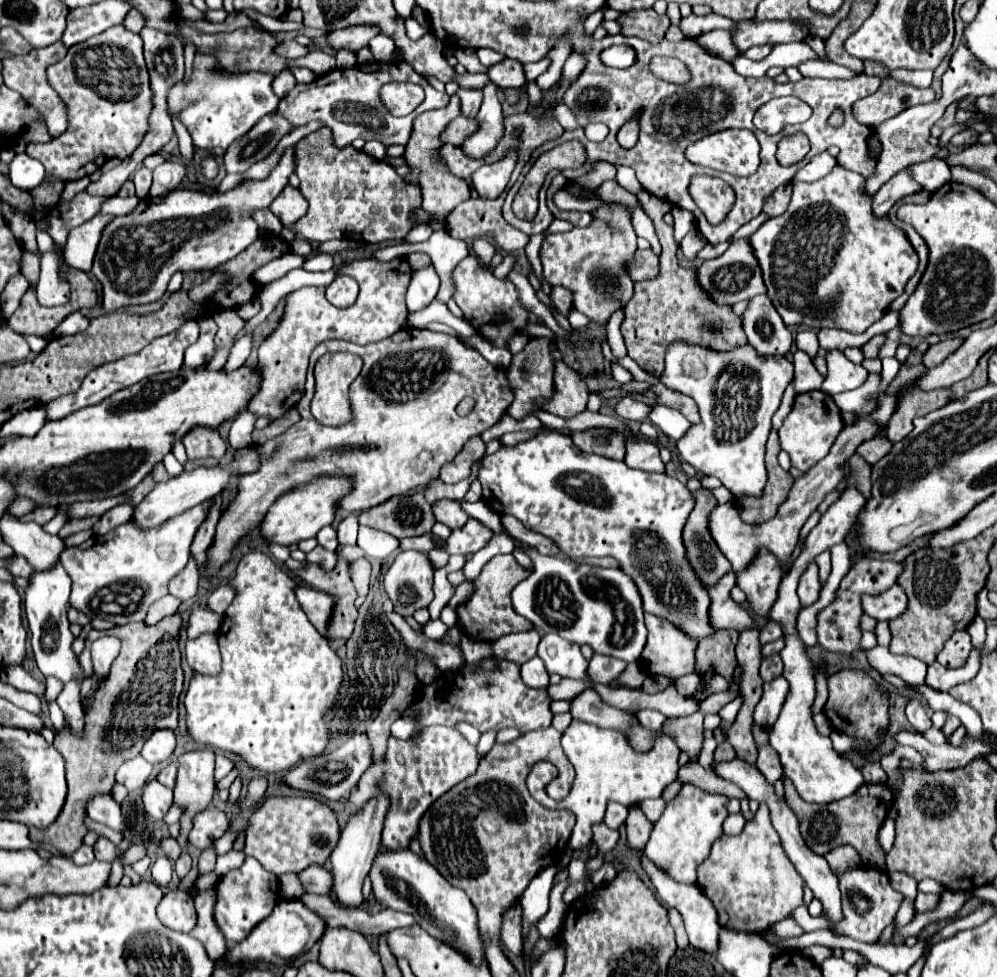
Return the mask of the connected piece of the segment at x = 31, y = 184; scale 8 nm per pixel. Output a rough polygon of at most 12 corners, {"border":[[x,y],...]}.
{"border":[[19,152],[9,164],[9,180],[21,190],[37,188],[43,166]]}

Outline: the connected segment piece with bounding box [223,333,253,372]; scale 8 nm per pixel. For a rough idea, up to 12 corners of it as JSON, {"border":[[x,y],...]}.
{"border":[[252,333],[240,337],[230,350],[225,372],[245,363],[251,353]]}

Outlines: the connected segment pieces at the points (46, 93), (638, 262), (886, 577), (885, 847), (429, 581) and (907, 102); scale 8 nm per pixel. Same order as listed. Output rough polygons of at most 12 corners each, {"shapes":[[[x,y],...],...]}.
{"shapes":[[[63,42],[3,60],[5,84],[39,106],[51,136],[67,130],[67,106],[45,70]],[[637,250],[627,262],[633,282],[651,280],[659,272],[653,250]],[[863,558],[817,616],[819,644],[859,652],[861,594],[895,584],[901,562]],[[893,818],[879,828],[879,846],[889,852],[895,838]],[[401,552],[385,576],[403,618],[433,600],[433,566]],[[879,62],[863,72],[879,76],[879,90],[853,106],[871,128],[909,106],[935,100],[931,88],[899,82]]]}

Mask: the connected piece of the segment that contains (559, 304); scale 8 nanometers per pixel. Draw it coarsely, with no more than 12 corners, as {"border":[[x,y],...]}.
{"border":[[553,286],[551,306],[567,318],[573,310],[573,294],[569,288]]}

